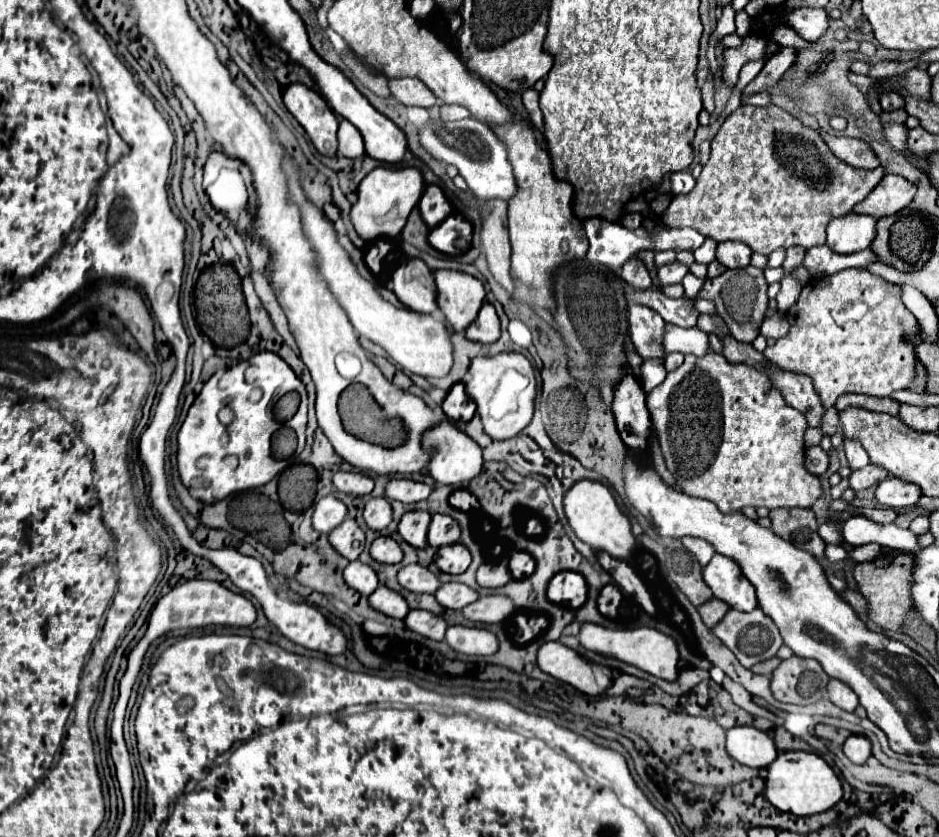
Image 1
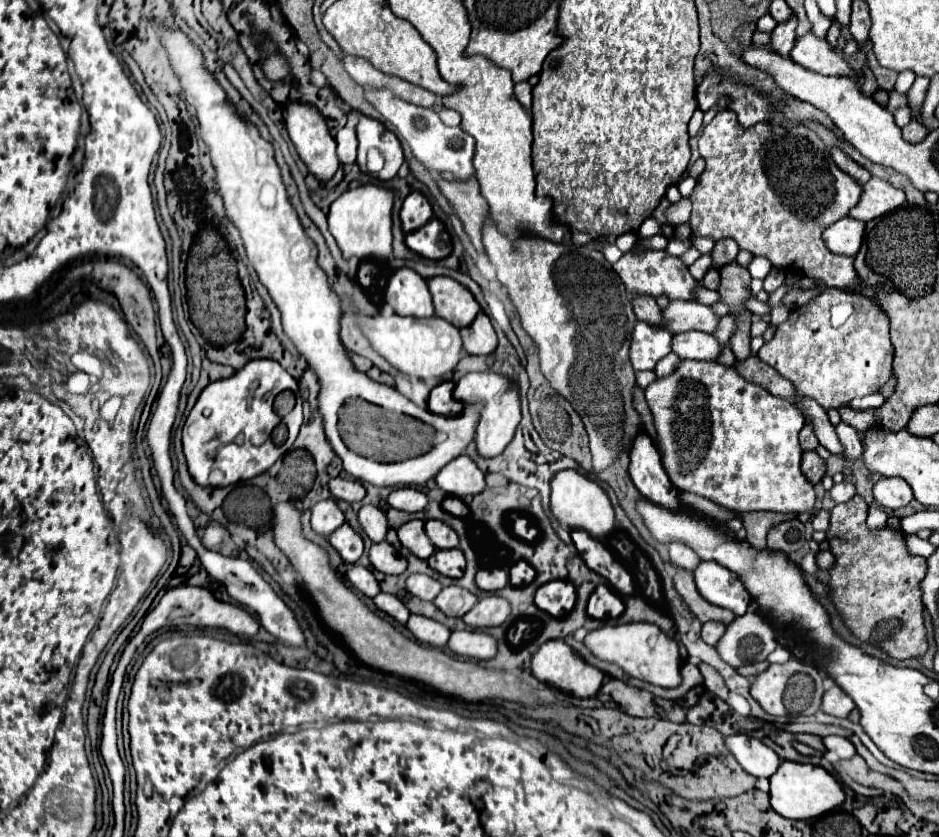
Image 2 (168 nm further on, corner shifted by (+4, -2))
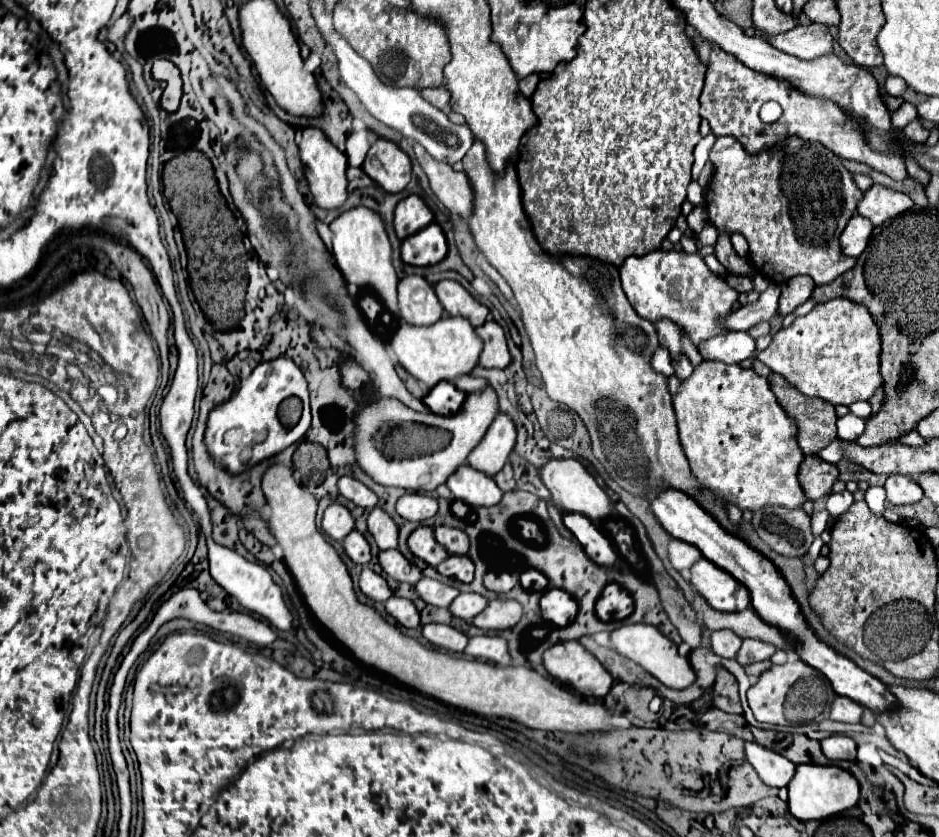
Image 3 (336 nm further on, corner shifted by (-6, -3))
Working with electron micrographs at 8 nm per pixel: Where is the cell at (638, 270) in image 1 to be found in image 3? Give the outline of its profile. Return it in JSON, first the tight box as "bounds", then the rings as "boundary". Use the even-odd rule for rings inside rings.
{"bounds":[655,320,683,360],"boundary":[[[661,320],[655,324],[657,334],[659,334],[659,342],[663,348],[669,350],[671,360],[677,360],[677,356],[683,356],[683,348],[681,348],[681,332],[677,326],[673,326],[671,320]]]}

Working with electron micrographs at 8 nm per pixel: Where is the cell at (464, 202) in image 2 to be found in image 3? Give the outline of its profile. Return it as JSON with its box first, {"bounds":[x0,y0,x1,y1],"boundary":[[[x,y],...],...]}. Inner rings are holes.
{"bounds":[413,144,473,218],"boundary":[[[413,144],[413,152],[429,178],[433,194],[443,202],[445,208],[461,218],[467,218],[473,212],[473,190],[465,172],[455,172],[449,164],[433,160],[419,144]]]}

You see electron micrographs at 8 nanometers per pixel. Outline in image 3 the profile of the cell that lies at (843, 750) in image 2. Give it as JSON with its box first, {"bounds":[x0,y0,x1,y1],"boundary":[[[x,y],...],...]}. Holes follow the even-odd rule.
{"bounds":[821,734,857,760],"boundary":[[[841,734],[823,738],[821,750],[829,760],[855,760],[855,756],[857,756],[855,740],[849,736],[841,736]]]}

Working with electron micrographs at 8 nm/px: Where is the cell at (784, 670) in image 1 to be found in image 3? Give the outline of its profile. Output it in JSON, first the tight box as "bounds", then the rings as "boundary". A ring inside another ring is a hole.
{"bounds":[747,658,817,724],"boundary":[[[791,658],[781,666],[771,666],[765,670],[757,684],[747,690],[747,702],[753,716],[767,724],[789,724],[783,716],[783,702],[787,690],[803,676],[815,676],[817,670],[807,666],[799,658]]]}

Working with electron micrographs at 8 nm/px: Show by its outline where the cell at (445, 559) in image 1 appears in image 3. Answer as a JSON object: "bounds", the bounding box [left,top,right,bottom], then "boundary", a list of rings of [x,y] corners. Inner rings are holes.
{"bounds":[437,556,475,584],"boundary":[[[447,556],[447,560],[443,560],[443,562],[437,566],[437,572],[443,574],[443,576],[457,578],[457,580],[469,584],[469,582],[473,580],[475,566],[473,566],[473,562],[469,560],[469,556]]]}

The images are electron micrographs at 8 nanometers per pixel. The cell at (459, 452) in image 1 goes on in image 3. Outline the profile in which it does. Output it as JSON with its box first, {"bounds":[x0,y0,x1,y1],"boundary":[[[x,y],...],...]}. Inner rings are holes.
{"bounds":[447,466,503,506],"boundary":[[[459,466],[449,476],[447,486],[457,500],[469,506],[495,506],[503,498],[503,492],[495,480],[471,466]]]}

